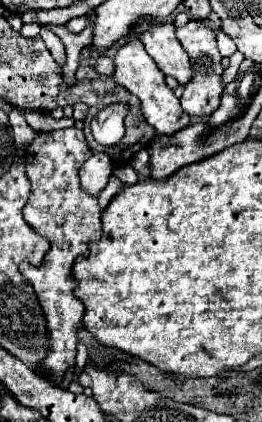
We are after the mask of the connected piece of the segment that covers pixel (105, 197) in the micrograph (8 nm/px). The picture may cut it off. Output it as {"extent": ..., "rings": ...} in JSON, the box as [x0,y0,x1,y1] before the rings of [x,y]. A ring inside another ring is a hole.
{"extent":[98,174,124,208],"rings":[[[112,174],[110,176],[110,180],[108,180],[108,184],[106,184],[106,188],[100,192],[100,196],[98,196],[98,200],[100,200],[100,204],[102,204],[102,208],[106,208],[108,204],[110,204],[110,200],[120,192],[124,188],[124,184]]]}

